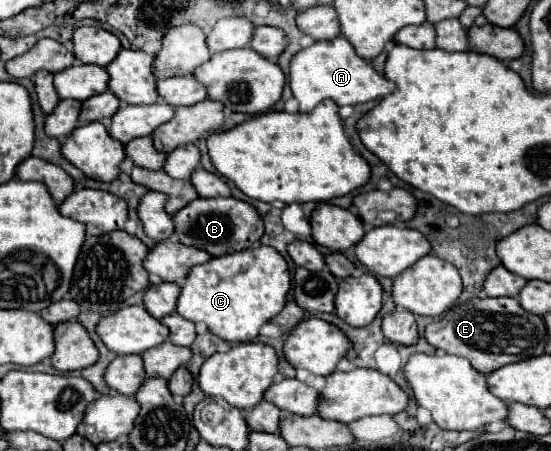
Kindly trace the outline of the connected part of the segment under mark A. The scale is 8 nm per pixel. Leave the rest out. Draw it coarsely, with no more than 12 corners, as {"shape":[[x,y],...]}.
{"shape":[[343,36],[289,62],[299,112],[395,90]]}

